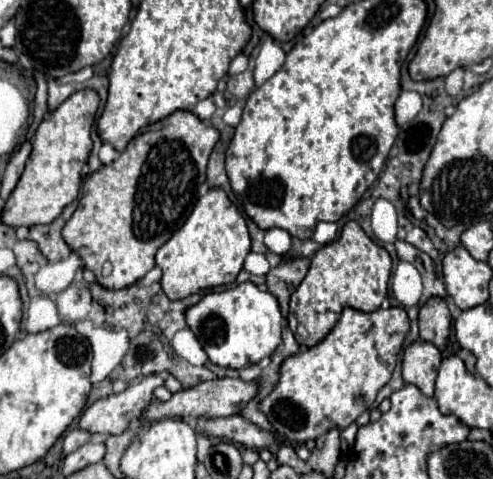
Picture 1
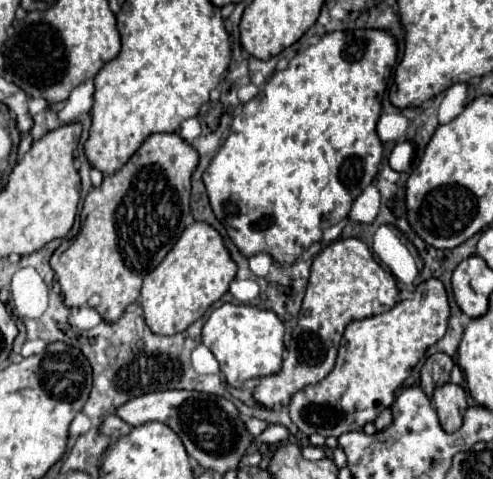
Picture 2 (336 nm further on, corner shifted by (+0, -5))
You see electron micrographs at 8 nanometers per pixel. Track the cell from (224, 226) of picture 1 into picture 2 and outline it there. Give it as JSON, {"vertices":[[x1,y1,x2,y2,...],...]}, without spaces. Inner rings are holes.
{"vertices":[[192,223,170,249,166,259,144,277,140,307,144,309,146,325,156,335,176,335,186,331,212,307,236,277,236,263,232,261,222,237,208,223]]}

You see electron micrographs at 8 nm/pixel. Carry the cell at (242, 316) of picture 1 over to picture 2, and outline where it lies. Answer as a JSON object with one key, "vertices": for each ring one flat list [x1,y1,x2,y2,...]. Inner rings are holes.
{"vertices":[[224,303,214,309,202,329,202,343,214,353,228,385,238,389,254,389,262,377,274,375,282,367,284,323,274,311,252,305]]}

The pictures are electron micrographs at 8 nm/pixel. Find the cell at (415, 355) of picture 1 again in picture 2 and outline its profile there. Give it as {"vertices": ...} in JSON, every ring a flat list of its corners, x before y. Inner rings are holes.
{"vertices":[[448,383,434,391,432,407,440,419,440,427,446,433,454,433,462,427,462,417,468,407,468,397,460,385]]}

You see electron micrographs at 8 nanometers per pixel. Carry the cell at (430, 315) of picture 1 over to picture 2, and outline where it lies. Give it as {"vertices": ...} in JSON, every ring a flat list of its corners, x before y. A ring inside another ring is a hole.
{"vertices":[[434,353,432,357,428,357,428,361,422,367,422,377,420,377,420,385,428,397,432,397,436,387,442,387,450,381,452,367,454,367,452,357,444,353]]}

